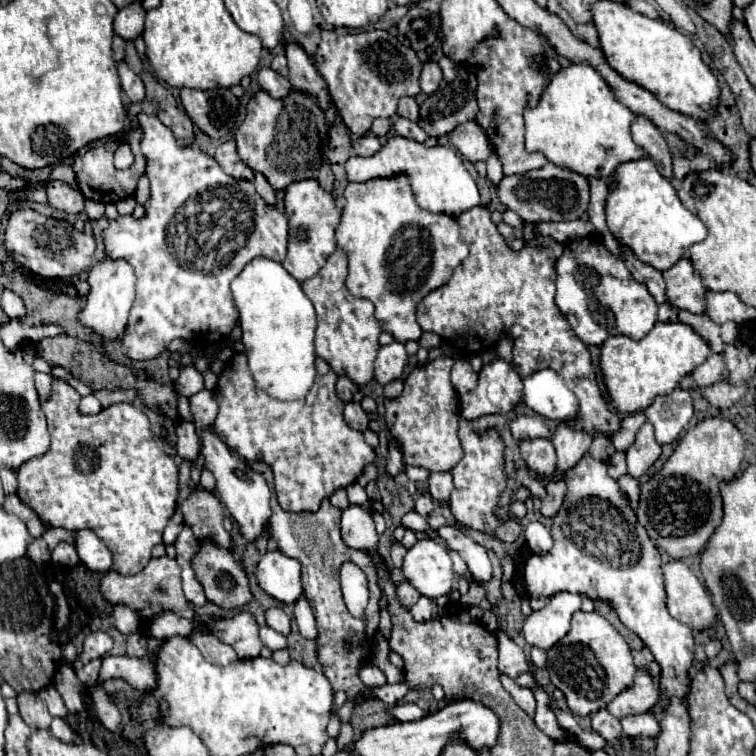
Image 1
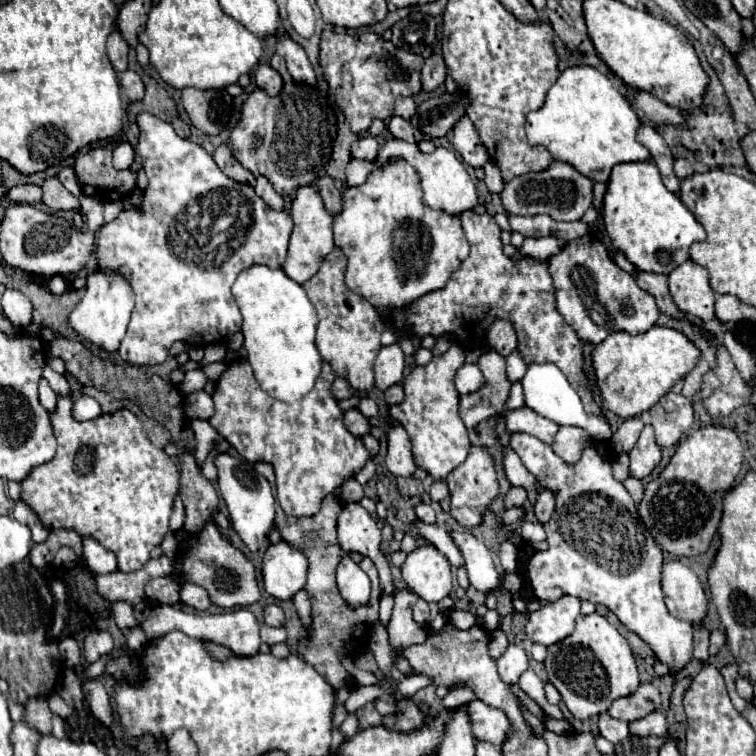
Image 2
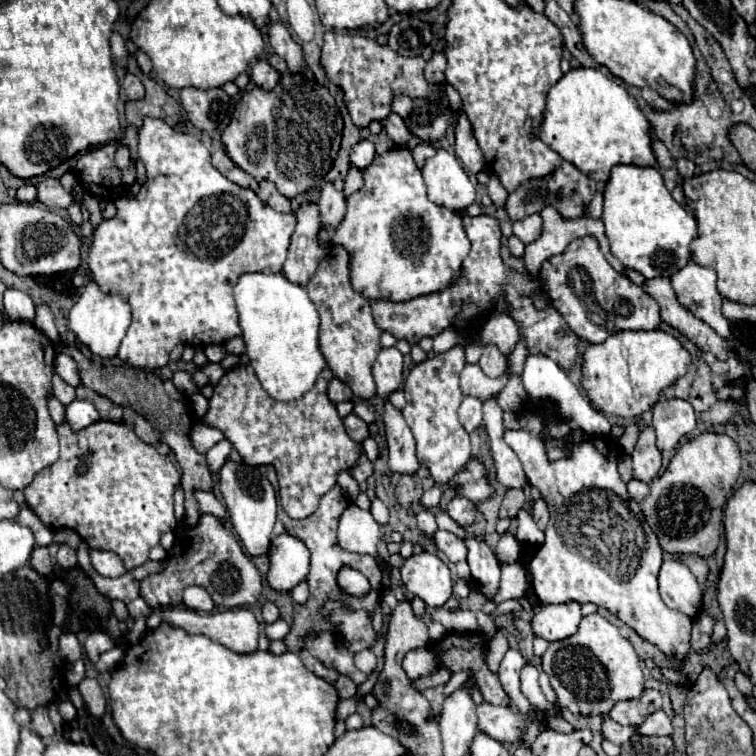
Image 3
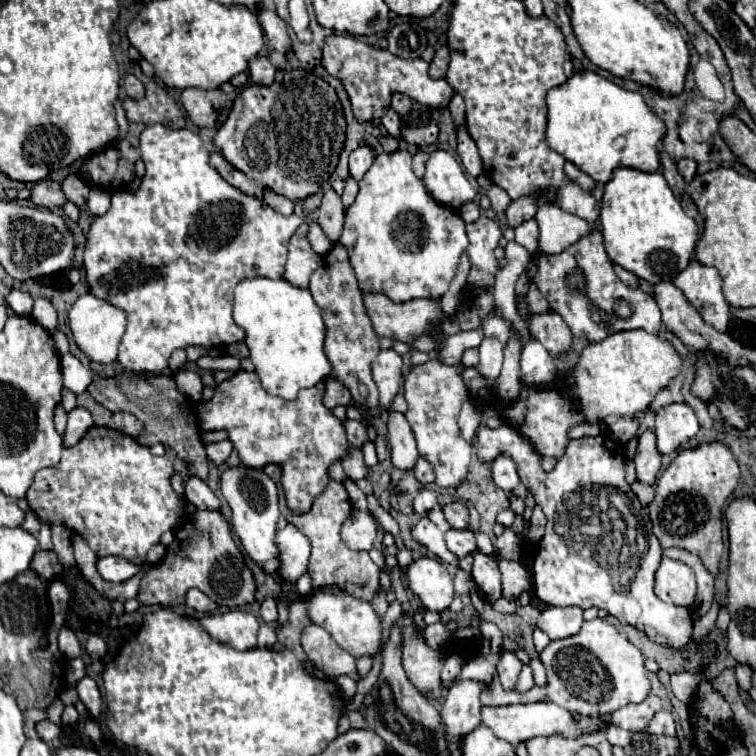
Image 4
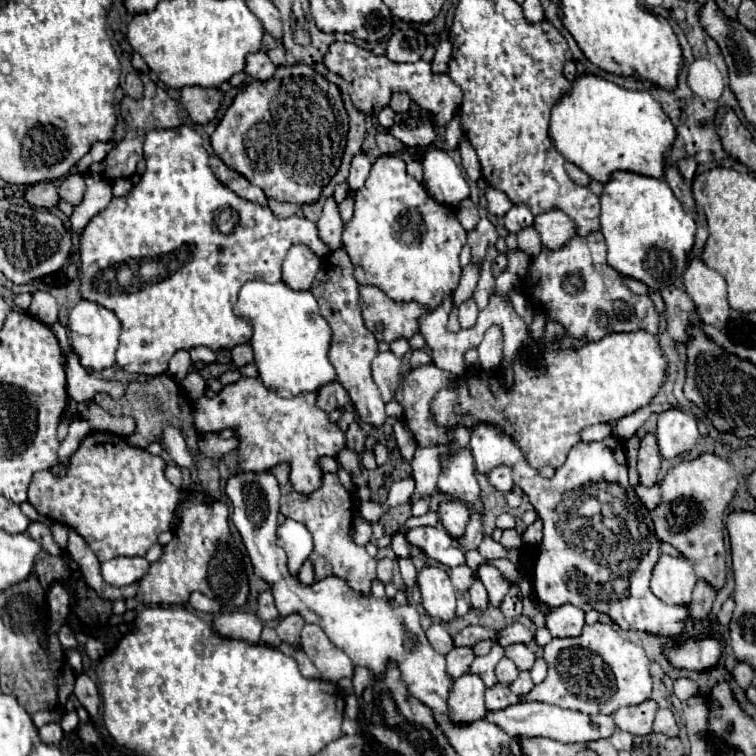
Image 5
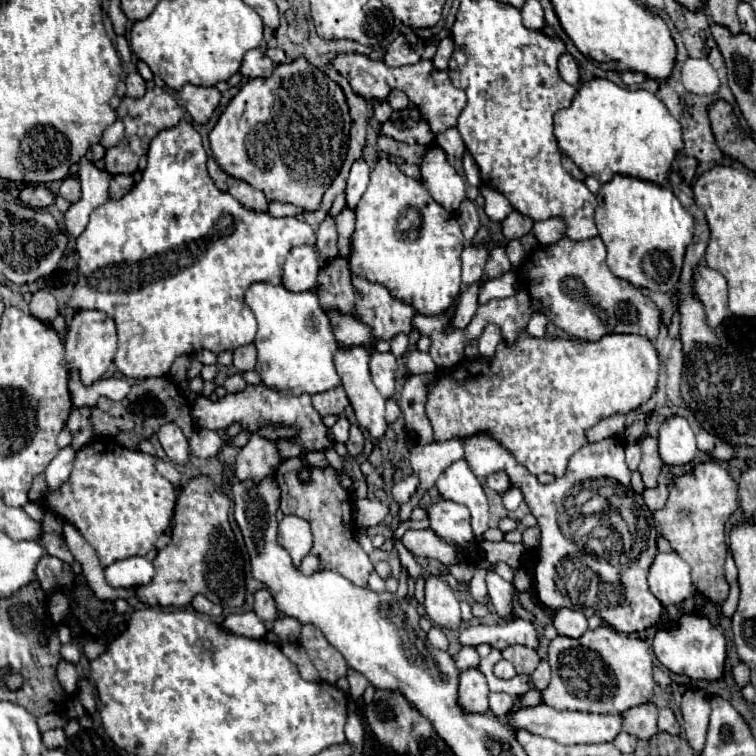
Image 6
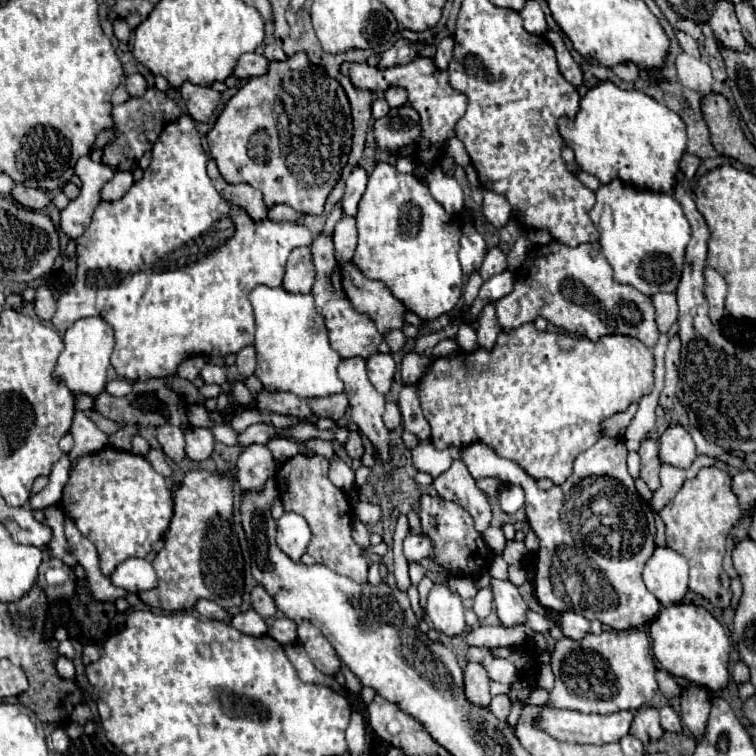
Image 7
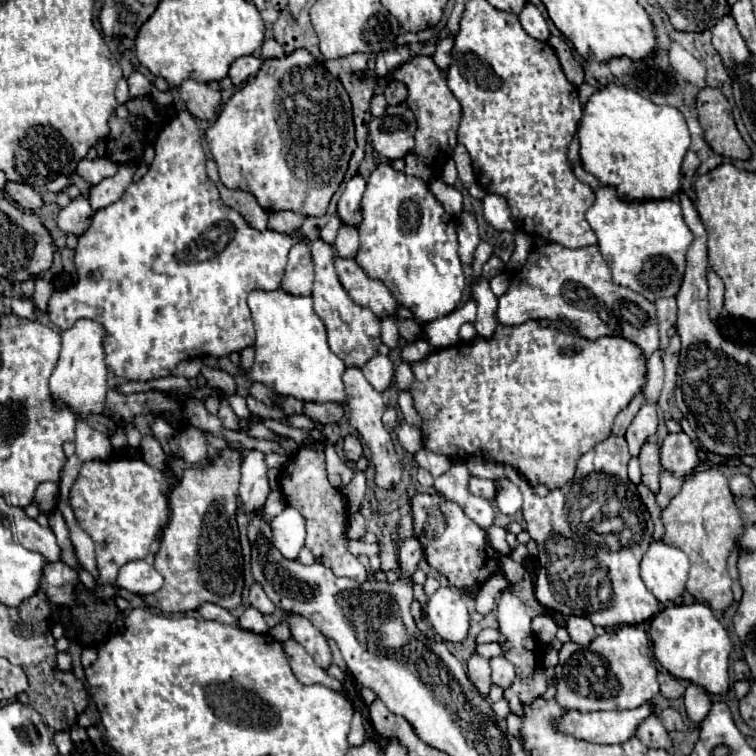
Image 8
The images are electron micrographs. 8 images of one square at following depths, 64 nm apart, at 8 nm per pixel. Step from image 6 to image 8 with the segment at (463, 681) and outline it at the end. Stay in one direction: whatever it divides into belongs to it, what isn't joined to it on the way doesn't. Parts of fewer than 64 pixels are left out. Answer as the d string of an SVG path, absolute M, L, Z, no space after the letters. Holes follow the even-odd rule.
M474 654L468 660L468 680L482 698L488 698L492 682L490 682L490 668L488 668L486 658L480 658L480 656Z

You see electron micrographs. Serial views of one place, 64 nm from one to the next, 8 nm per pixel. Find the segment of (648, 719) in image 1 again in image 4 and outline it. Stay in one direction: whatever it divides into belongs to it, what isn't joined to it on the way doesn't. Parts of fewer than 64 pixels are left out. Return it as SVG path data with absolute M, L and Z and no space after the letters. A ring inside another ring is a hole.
M660 710L654 714L654 718L650 720L648 728L646 728L648 734L656 734L656 736L676 736L676 724L674 724L674 718L668 710Z

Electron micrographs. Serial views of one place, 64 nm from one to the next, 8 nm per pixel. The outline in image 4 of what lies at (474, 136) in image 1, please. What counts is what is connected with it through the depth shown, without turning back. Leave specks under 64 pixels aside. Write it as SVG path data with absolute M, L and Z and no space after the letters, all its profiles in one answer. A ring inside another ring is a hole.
M462 124L462 126L458 128L458 148L456 148L456 152L458 152L458 156L460 156L460 160L462 160L464 168L466 168L466 172L468 172L470 176L478 176L478 174L484 172L478 146L476 146L476 142L472 140L472 136L468 134L466 124Z

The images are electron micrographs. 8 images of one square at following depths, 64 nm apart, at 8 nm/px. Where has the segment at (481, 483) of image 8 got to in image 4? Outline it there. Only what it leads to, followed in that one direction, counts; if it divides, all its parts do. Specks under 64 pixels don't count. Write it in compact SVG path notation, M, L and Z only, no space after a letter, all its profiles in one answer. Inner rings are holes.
M500 454L494 462L492 462L492 478L496 482L496 486L500 486L502 490L506 490L508 494L520 484L520 476L516 470L516 464L510 456Z

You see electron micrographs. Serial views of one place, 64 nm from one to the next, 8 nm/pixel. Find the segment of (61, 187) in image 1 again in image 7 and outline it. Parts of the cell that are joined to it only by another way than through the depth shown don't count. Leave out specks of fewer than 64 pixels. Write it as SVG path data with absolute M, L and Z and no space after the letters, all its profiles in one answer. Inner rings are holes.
M14 186L12 190L14 200L18 200L28 210L42 210L50 204L50 198L40 188L26 188L26 186Z

